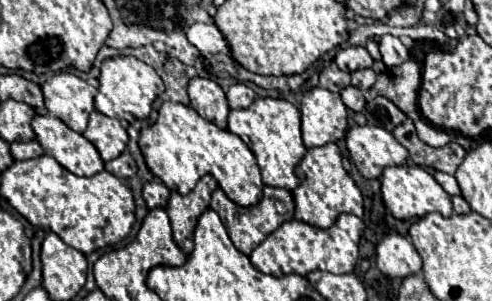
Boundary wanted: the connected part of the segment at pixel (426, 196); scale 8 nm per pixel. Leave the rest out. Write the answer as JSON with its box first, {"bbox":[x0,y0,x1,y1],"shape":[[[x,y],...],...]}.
{"bbox":[381,165,453,221],"shape":[[[419,165],[385,167],[383,175],[381,175],[381,195],[383,195],[383,203],[393,213],[393,217],[403,219],[403,221],[409,221],[413,217],[423,217],[423,215],[433,213],[433,211],[441,213],[443,217],[451,217],[451,213],[453,213],[451,197],[433,179],[433,175]]]}

